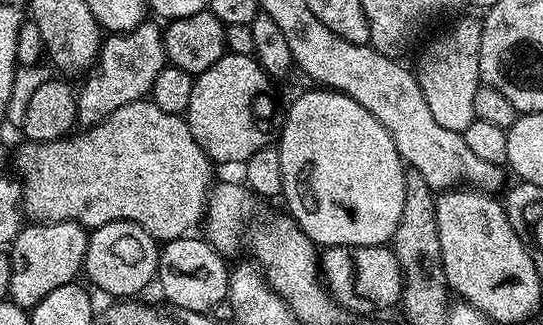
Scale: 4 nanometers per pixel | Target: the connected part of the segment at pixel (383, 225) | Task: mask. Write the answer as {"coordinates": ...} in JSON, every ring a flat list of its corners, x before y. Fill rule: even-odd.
{"coordinates":[[312,87,309,93,304,93,301,97,294,98,292,106,288,109,288,114,285,117,283,114,282,124,278,129,278,148,282,161,282,187,284,188,282,201,288,204,289,210,287,209,287,212,292,220,296,222,296,226,317,247,327,247,329,245,388,245,391,242,394,231,398,227,398,219,402,219,406,166,400,160,398,151,394,147,394,139,390,139,386,127,382,127,382,123,378,123,378,119,374,119,374,115,370,115,370,111,366,111,366,107,362,107,362,103,358,103,344,93,338,93,334,89]]}

